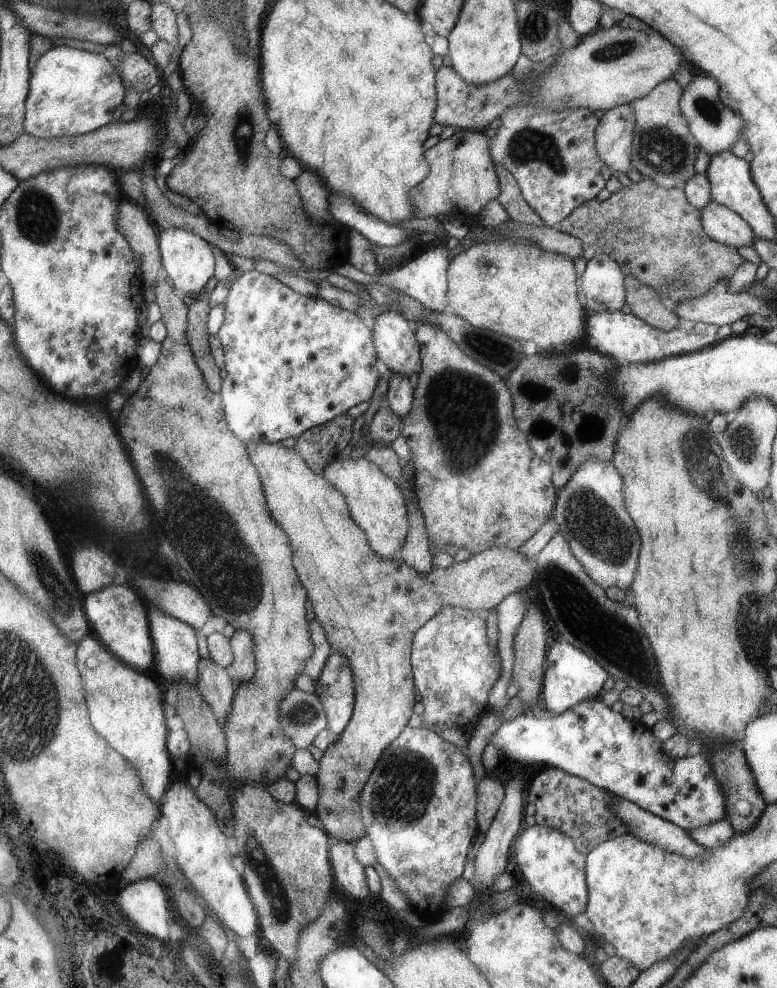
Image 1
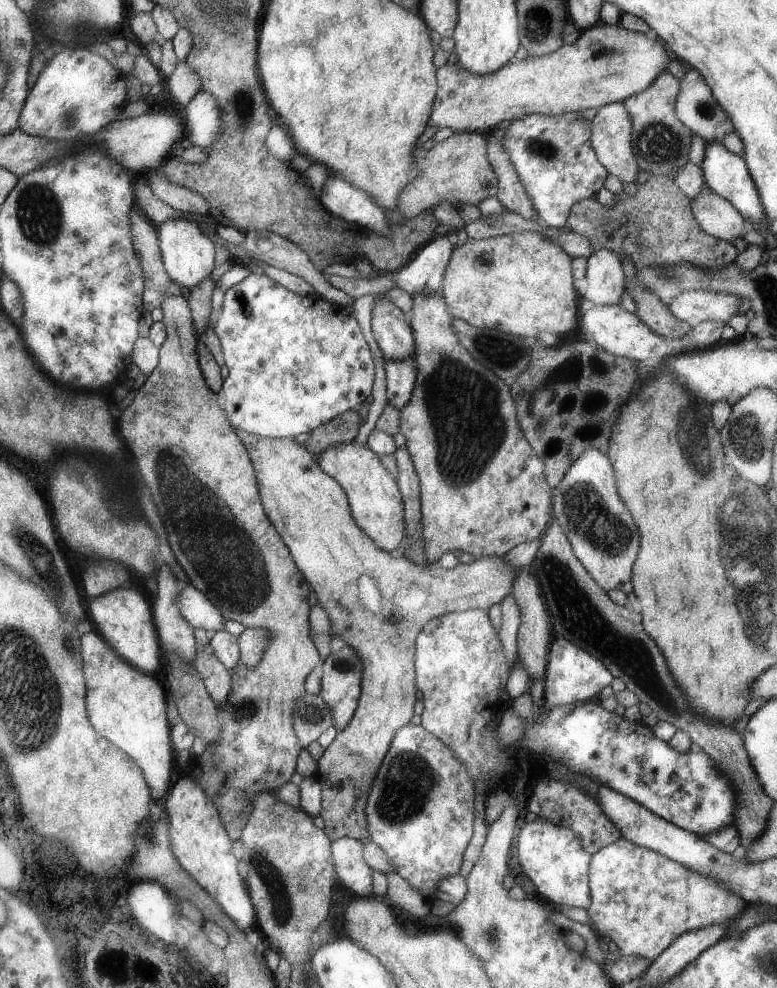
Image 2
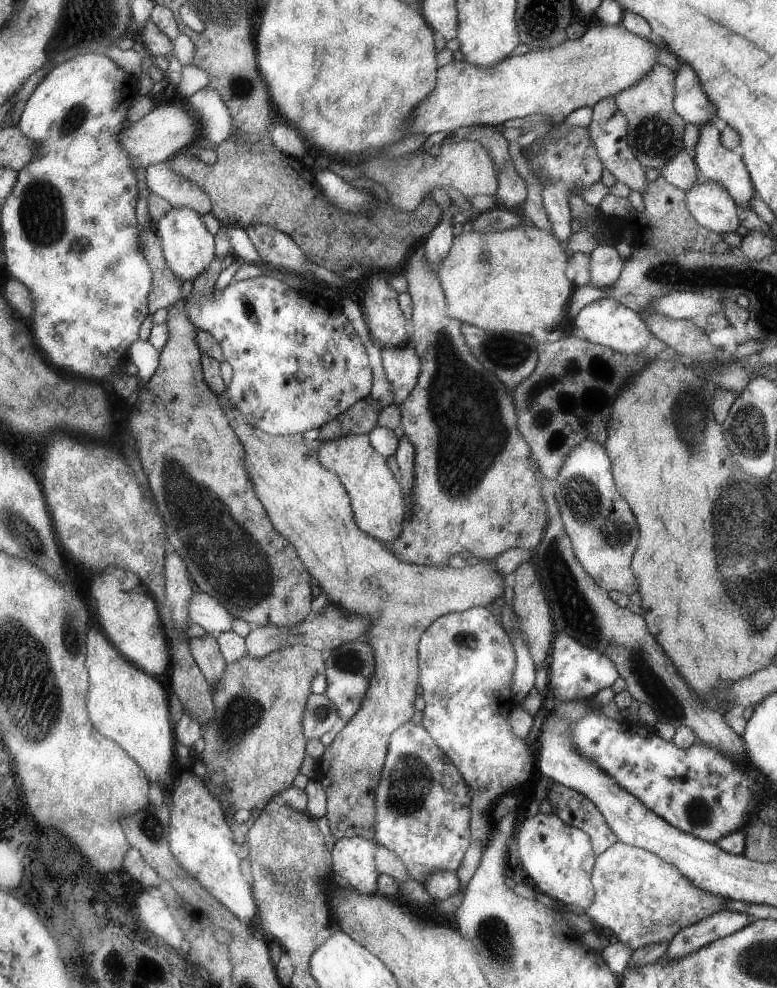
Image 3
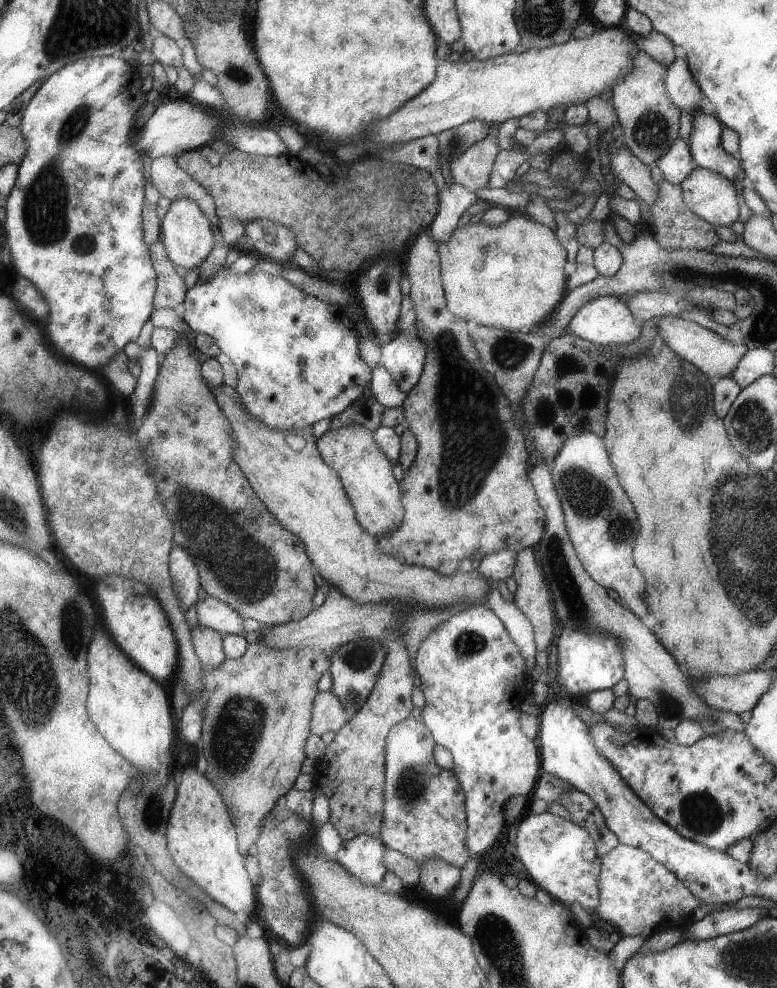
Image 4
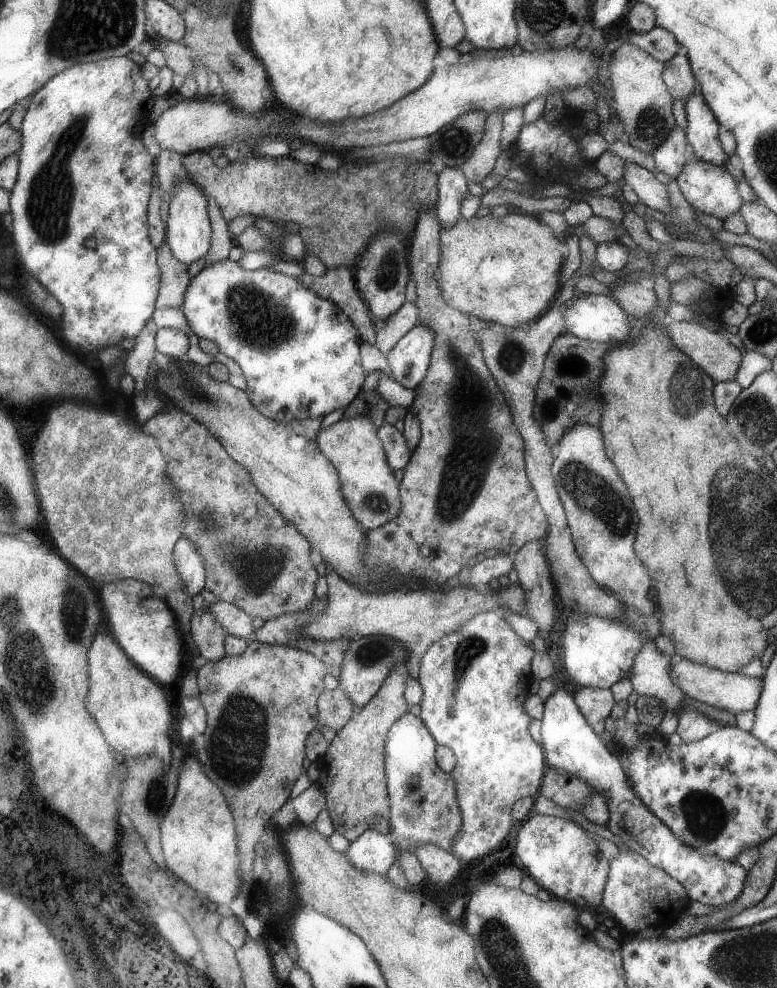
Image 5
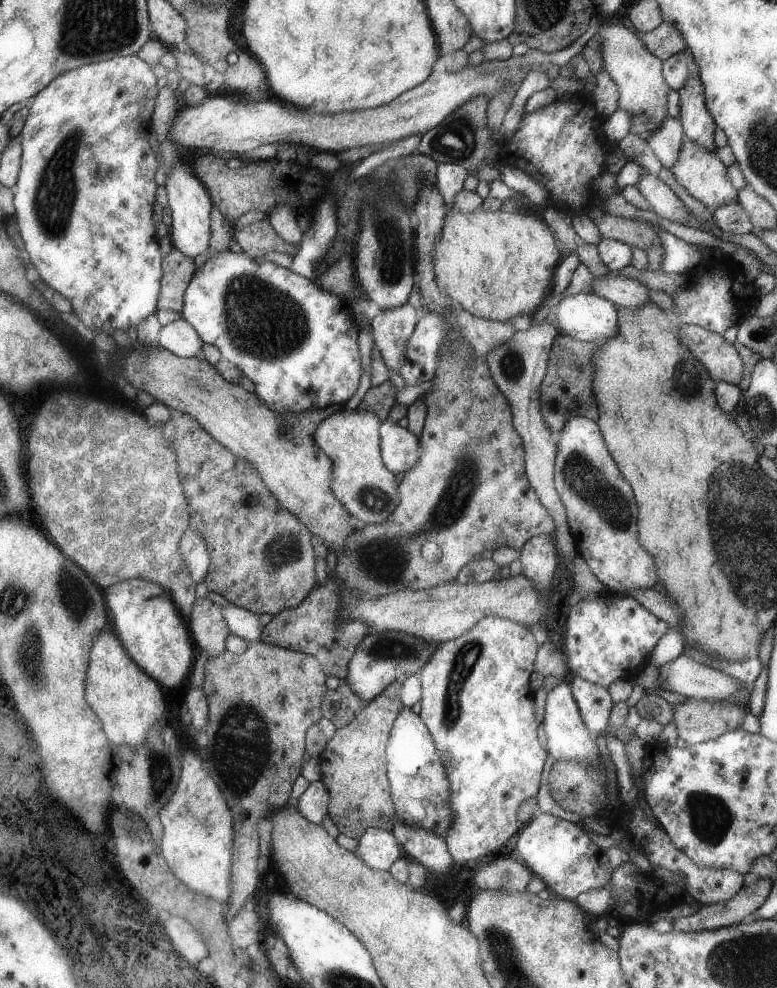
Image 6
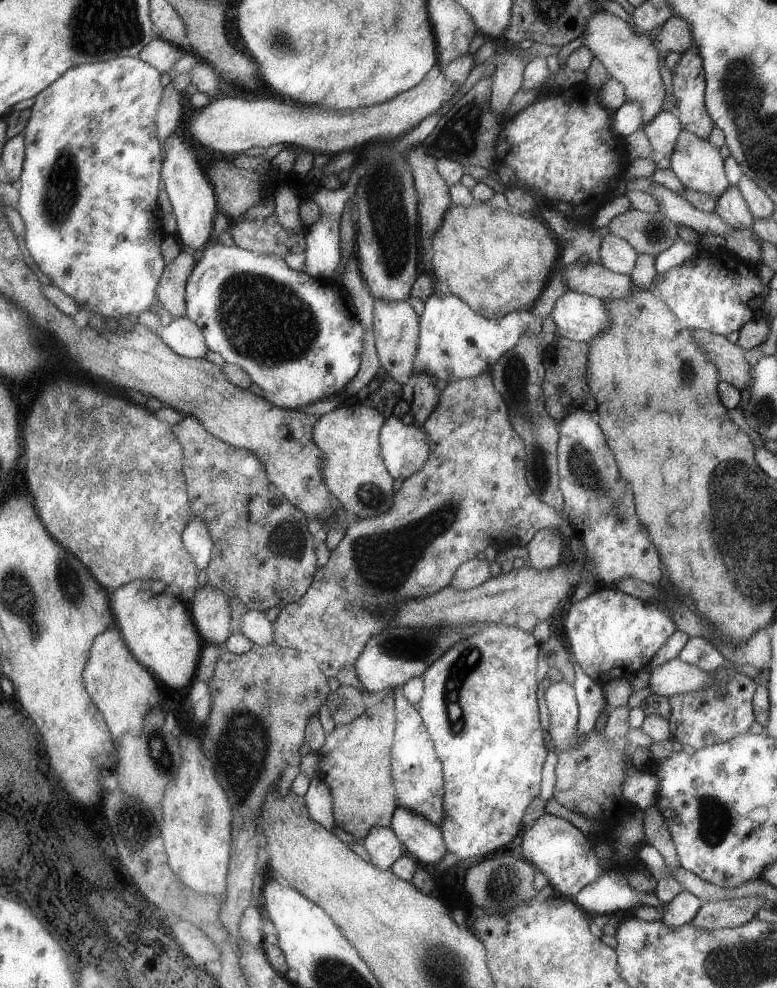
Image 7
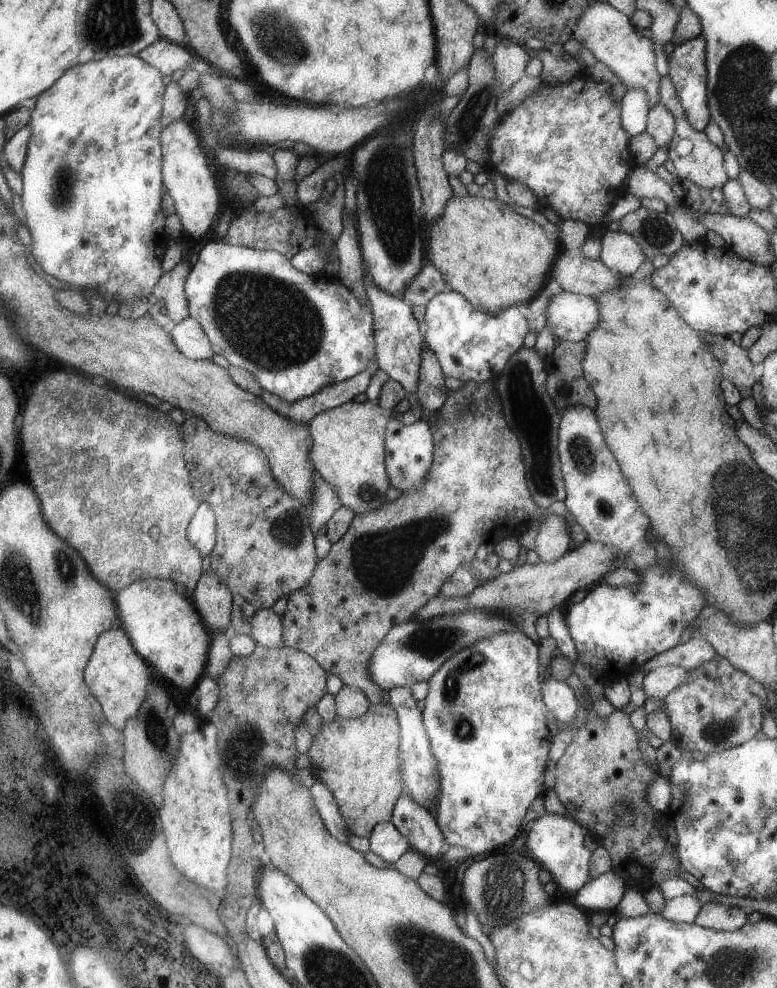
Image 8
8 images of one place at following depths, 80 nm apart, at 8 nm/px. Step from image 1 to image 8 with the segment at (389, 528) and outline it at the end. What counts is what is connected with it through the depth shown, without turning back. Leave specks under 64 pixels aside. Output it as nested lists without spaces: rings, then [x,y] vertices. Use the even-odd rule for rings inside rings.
[[[348,401],[330,410],[320,411],[308,426],[313,438],[310,459],[318,477],[326,480],[340,495],[341,504],[355,514],[378,510],[390,486],[384,458],[384,432],[391,411],[373,401]]]

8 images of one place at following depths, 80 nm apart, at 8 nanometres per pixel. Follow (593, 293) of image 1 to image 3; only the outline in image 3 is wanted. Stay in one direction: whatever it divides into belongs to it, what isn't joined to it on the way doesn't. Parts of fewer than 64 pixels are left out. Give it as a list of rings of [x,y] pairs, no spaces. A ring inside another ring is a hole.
[[[600,245],[590,253],[590,285],[609,287],[620,276],[625,262],[614,245]]]

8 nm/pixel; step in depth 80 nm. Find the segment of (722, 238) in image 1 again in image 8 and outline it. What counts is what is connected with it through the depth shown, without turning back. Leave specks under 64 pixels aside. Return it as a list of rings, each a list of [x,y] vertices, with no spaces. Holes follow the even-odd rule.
[[[668,75],[660,78],[658,91],[660,94],[659,102],[667,106],[672,115],[676,117],[676,132],[668,151],[669,159],[672,160],[678,171],[677,176],[683,179],[690,179],[699,187],[705,189],[724,187],[726,182],[728,182],[728,176],[726,176],[724,164],[722,164],[722,154],[724,152],[706,136],[704,131],[699,131],[693,127],[693,123],[685,115],[678,93]]]

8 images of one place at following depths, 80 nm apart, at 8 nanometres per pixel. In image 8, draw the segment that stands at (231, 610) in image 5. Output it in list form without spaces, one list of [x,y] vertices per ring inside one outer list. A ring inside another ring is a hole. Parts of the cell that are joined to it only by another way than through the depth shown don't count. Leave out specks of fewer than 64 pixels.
[[[272,607],[257,609],[253,616],[253,629],[250,635],[258,646],[264,648],[282,648],[285,646],[285,628],[280,614]]]

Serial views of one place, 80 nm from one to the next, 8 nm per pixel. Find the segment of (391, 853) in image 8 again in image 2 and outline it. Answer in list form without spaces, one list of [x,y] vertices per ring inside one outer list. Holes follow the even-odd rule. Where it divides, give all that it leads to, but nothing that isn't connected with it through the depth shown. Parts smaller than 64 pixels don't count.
[[[342,837],[333,842],[333,860],[342,884],[356,896],[372,897],[372,866],[365,859],[365,842]]]

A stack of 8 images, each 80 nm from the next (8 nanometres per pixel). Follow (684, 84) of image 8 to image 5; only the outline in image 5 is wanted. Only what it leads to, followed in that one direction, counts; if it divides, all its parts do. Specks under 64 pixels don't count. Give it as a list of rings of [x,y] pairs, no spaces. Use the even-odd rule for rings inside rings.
[[[694,91],[684,104],[687,118],[685,135],[696,158],[724,164],[727,154],[720,141],[720,122],[706,104],[704,94]]]

